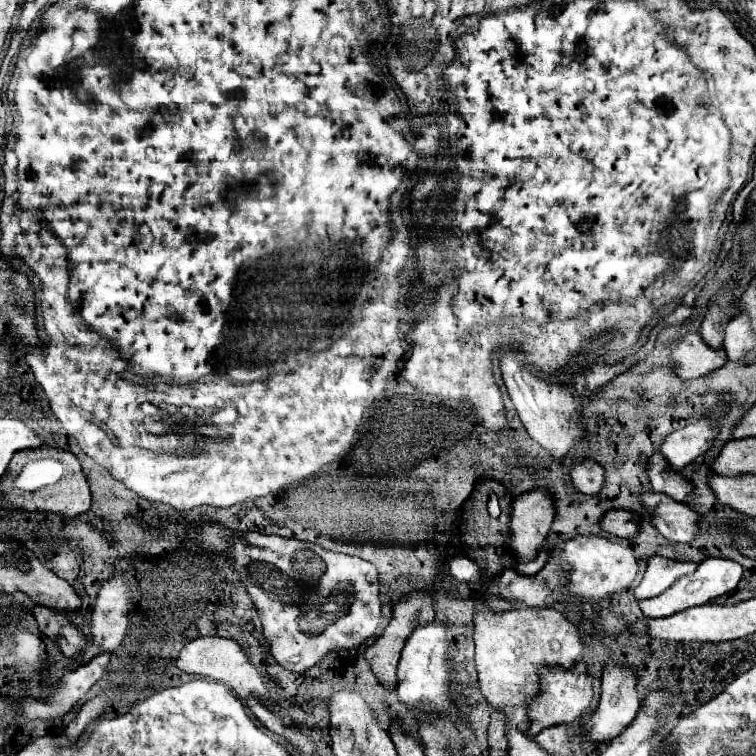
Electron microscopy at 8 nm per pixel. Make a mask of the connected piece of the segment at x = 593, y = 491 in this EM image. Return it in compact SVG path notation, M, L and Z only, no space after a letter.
M583 460L581 464L573 466L571 478L573 478L573 484L577 490L581 490L583 494L589 494L589 496L597 496L605 482L605 470L601 466L597 466L597 462L593 462L593 460Z

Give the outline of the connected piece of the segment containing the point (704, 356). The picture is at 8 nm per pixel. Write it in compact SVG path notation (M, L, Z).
M699 332L687 334L681 342L675 342L671 348L671 358L677 362L677 372L683 380L711 374L727 362L725 350L707 348Z

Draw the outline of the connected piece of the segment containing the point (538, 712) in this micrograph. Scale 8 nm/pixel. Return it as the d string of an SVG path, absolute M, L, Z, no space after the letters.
M579 662L571 670L561 666L547 666L539 672L539 692L535 698L527 702L527 716L529 716L529 730L527 736L537 736L543 728L559 726L559 724L573 724L587 714L589 702L593 698L593 678L589 674L579 674Z

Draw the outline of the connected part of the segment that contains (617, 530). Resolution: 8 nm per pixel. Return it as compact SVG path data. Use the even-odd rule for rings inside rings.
M609 510L601 518L599 528L619 538L633 538L639 530L639 514L629 512L629 510Z

